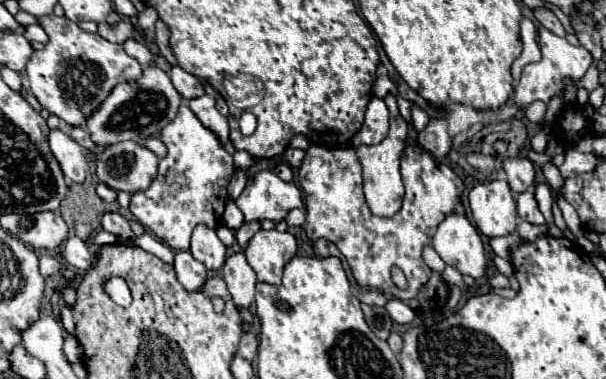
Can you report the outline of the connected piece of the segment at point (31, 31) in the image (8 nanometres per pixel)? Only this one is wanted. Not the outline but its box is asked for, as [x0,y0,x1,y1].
[24,25,48,43]

